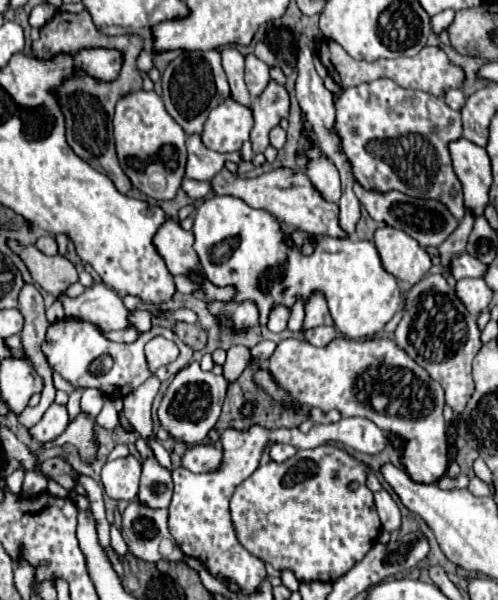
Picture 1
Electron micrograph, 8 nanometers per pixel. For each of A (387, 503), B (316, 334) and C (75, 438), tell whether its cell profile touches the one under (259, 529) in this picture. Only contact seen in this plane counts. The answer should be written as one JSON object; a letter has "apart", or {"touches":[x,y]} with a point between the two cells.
{"A":{"touches":[376,511]},"B":"apart","C":"apart"}

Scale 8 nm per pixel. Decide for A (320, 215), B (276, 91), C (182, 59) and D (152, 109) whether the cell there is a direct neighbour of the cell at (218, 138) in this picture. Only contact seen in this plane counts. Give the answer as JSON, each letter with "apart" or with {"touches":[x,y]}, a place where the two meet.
{"A":"apart","B":{"touches":[253,121]},"C":{"touches":[211,110]},"D":"apart"}

